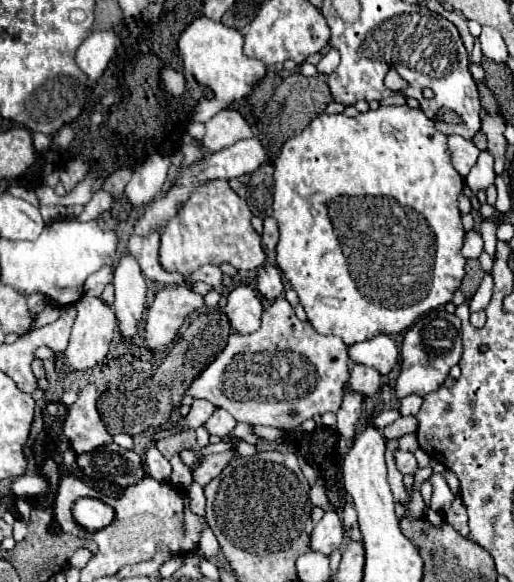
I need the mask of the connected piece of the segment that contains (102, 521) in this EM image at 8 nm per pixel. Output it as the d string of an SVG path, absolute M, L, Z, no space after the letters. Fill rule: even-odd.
M83 497L83 499L79 499L79 501L75 503L75 507L73 507L73 517L75 517L75 521L77 521L81 527L85 527L87 531L99 531L99 529L107 527L107 525L113 521L115 513L113 513L113 509L111 509L109 505L105 505L103 501L91 499L91 497Z

